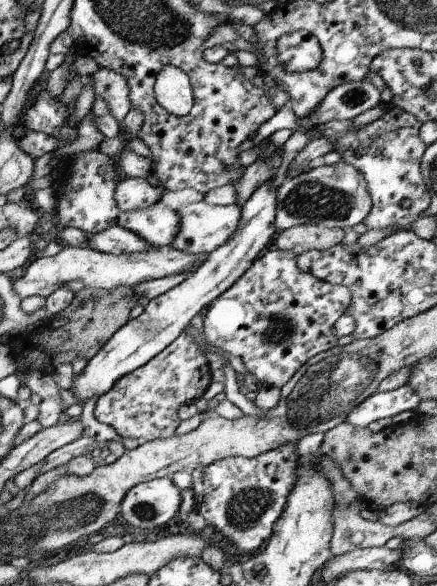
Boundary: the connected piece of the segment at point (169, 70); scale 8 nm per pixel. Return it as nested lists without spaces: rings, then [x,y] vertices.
[[[164,65],[154,77],[153,98],[169,114],[184,116],[192,106],[189,80],[182,69]]]

